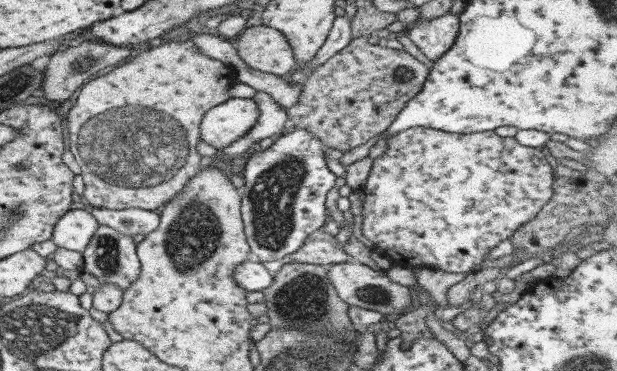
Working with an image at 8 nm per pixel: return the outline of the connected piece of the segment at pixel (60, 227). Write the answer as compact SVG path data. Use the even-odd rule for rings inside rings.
M86 210L66 212L54 226L52 241L62 249L82 253L98 229L98 220Z

